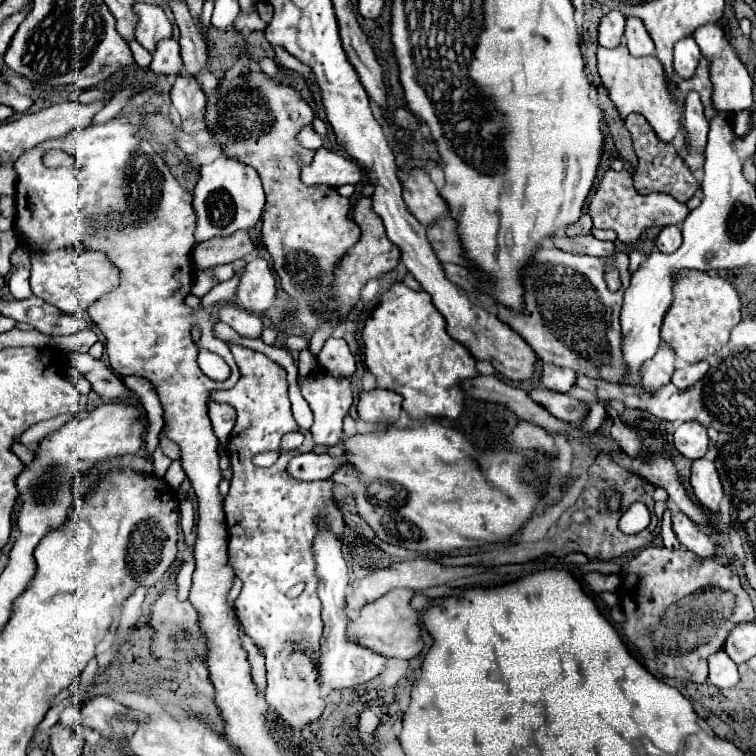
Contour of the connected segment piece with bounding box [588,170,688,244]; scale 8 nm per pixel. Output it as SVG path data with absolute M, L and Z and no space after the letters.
M608 170L602 180L596 186L594 196L590 198L588 204L588 214L594 220L594 228L610 228L618 234L618 240L624 244L636 244L640 234L646 228L654 226L680 226L684 218L688 216L688 206L680 204L668 194L648 194L642 196L634 190L632 186L632 176L630 172L614 172Z

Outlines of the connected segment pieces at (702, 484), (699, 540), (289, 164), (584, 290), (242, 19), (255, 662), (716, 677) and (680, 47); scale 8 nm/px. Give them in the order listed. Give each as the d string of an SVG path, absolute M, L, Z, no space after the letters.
M698 458L692 462L692 476L690 476L692 490L698 498L698 502L708 508L710 512L718 512L724 492L720 484L720 476L714 468L714 462L706 458Z
M672 514L672 528L682 546L692 550L698 558L714 558L714 544L710 536L704 530L700 530L700 526L694 524L686 514Z
M252 70L252 76L248 76L248 82L244 86L238 86L230 90L234 94L236 102L216 102L214 110L210 106L206 108L206 128L220 144L224 156L232 156L252 168L260 174L262 186L266 194L266 204L262 214L262 242L266 250L270 252L274 260L274 270L280 278L280 286L284 292L288 292L298 302L310 306L314 302L320 302L322 298L328 298L330 282L332 282L332 268L338 264L342 254L354 246L360 240L360 228L354 224L350 216L350 200L340 196L336 188L326 184L314 184L308 186L300 180L300 164L292 160L292 154L300 154L302 164L312 164L314 150L306 150L298 142L298 132L312 124L314 112L308 106L308 102L302 98L300 92L294 88L268 78L260 70Z
M540 246L532 264L522 272L526 308L522 314L512 314L510 310L504 322L530 344L542 362L572 368L588 378L624 384L624 380L628 380L628 364L622 354L620 308L624 290L630 284L628 254L616 252L614 260L622 278L622 288L616 294L606 288L604 264L600 258L570 254L554 246Z
M240 12L240 14L238 14L238 18L236 18L236 20L234 20L234 24L232 24L232 28L234 28L234 30L238 30L238 32L242 32L244 28L246 28L246 30L250 30L250 32L252 32L252 30L262 30L262 32L264 32L264 30L266 30L266 26L268 26L268 24L260 18L260 14L258 14L258 12L250 12L250 14Z
M240 626L240 642L242 642L242 648L244 648L246 654L248 654L248 662L250 662L250 668L252 668L254 684L256 684L256 688L260 690L260 696L264 696L264 684L266 684L264 654L260 652L260 648L256 648L256 644L252 644L252 640L246 636L246 632L244 632L242 626Z
M720 650L714 652L708 658L708 666L710 666L710 674L708 674L708 682L712 682L718 688L732 688L738 684L738 668L736 664L730 660L730 656Z
M692 36L678 40L674 44L674 70L678 76L690 78L698 66L698 60L700 60L700 50Z

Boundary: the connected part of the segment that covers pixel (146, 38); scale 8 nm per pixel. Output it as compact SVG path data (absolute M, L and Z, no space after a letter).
M134 4L134 12L138 16L134 34L146 50L152 52L160 40L172 36L172 24L162 8L154 4Z

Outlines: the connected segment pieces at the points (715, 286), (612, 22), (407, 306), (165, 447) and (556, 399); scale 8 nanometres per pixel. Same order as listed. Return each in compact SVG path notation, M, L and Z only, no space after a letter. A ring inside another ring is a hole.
M684 270L678 274L674 302L664 316L662 340L666 340L676 356L686 362L705 360L728 344L730 330L740 322L740 306L740 296L726 278Z
M610 10L608 14L602 16L600 20L600 46L614 48L622 42L624 34L624 14Z
M402 282L394 284L382 294L378 306L368 316L362 330L362 340L364 362L376 376L378 386L376 390L360 392L356 410L364 422L396 422L402 408L412 420L460 416L464 396L458 384L464 378L474 378L478 374L476 360L460 342L448 336L446 320L434 308L428 292L416 292ZM400 394L404 396L404 402Z
M162 438L162 440L160 440L160 450L162 450L170 460L178 460L178 458L180 458L178 446L176 446L172 440L168 440L168 438Z
M536 388L530 392L530 398L544 406L552 416L556 416L558 420L570 422L570 424L578 424L582 422L582 418L588 414L588 406L582 400L576 400L568 394L560 394L560 392L552 392L548 388Z

